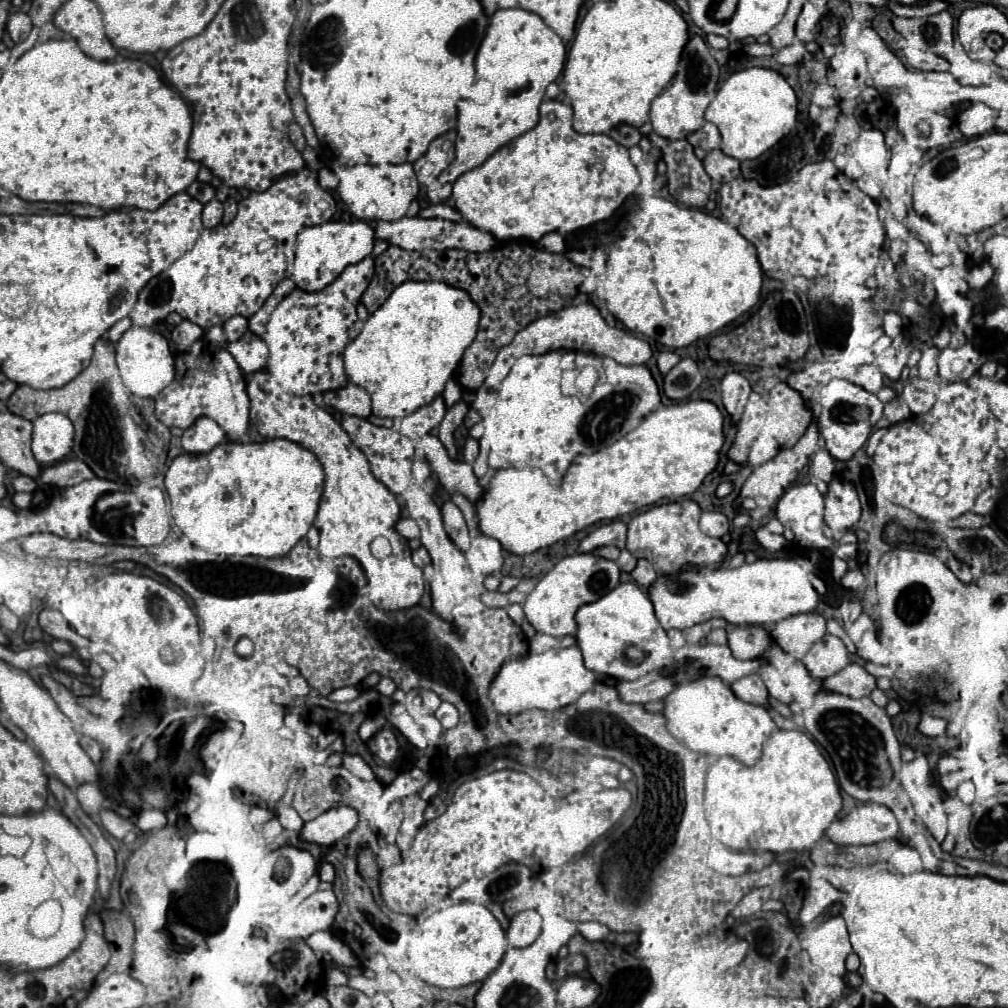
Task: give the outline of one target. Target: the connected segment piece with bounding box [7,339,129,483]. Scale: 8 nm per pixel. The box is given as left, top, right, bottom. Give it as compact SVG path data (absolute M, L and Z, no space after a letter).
M99 339L89 367L83 373L79 373L71 383L67 383L63 389L49 389L49 391L37 391L27 385L21 385L7 401L7 409L29 421L35 421L39 415L49 411L59 411L67 415L75 425L73 455L85 461L97 477L123 483L129 471L129 457L125 453L119 409L113 401L113 391L117 385L119 385L119 371L115 365L115 345L105 339Z

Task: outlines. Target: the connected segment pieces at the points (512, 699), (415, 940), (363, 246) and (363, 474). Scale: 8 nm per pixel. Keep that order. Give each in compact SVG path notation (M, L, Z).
M577 645L565 649L549 649L545 653L529 653L515 661L505 661L499 677L491 683L491 701L503 715L517 715L527 709L555 711L575 703L591 685L597 675L583 665L583 657Z
M457 903L435 911L411 935L409 961L415 973L435 987L463 987L489 977L507 951L507 935L493 913L479 903Z
M327 221L321 225L305 227L297 235L295 243L295 265L291 279L297 283L303 291L319 291L325 289L329 283L337 279L337 275L353 263L363 261L367 255L371 255L375 243L373 227L365 221Z
M267 371L249 375L247 395L251 399L251 423L263 437L283 437L303 445L317 455L325 469L325 491L313 523L321 535L319 557L349 555L357 559L365 571L369 599L379 609L397 611L417 605L425 593L425 579L423 571L411 561L409 541L395 531L395 523L401 517L397 497L375 479L365 455L351 445L345 429L323 407L317 407L311 397L291 397L289 393L283 393Z

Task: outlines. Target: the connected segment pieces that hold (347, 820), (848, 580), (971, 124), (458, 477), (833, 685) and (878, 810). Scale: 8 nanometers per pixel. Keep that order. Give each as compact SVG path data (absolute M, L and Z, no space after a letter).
M339 805L319 815L315 821L307 821L301 831L301 839L317 845L333 845L339 839L345 839L357 825L359 813L353 807Z
M849 571L843 579L841 579L841 583L843 583L843 587L847 587L847 589L859 589L861 585L863 585L863 581L865 581L865 577L859 573L859 571Z
M973 103L967 111L959 117L959 129L965 137L977 137L993 129L993 121L997 117L997 111L987 107L985 103Z
M435 435L421 437L415 445L415 453L425 457L431 465L433 473L437 475L439 483L447 493L461 493L469 501L479 501L483 497L483 487L473 473L473 467L465 461L455 461L449 457L447 449Z
M851 663L843 671L835 673L833 677L827 677L823 681L823 689L841 693L847 697L865 697L865 695L871 695L871 691L877 687L875 681L877 679L873 675L869 675L863 669L863 665Z
M861 803L847 817L835 819L825 837L837 845L873 845L899 835L891 809L879 803Z

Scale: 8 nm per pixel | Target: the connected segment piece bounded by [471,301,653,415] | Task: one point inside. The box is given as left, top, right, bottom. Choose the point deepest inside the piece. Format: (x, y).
(581, 328)

